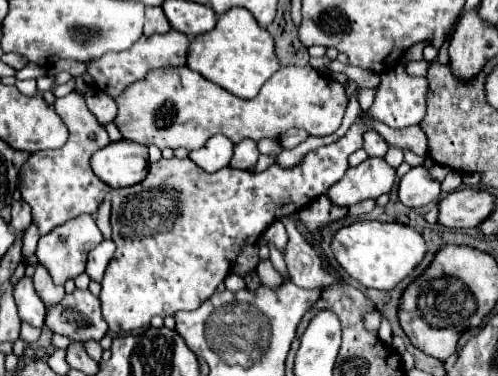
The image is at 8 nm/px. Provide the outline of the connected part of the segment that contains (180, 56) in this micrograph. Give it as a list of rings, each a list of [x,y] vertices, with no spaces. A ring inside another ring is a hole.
[[[171,29],[171,31],[163,33],[163,35],[151,35],[151,37],[141,35],[141,37],[137,39],[137,43],[135,43],[131,49],[127,49],[127,51],[107,53],[105,57],[87,61],[87,73],[91,75],[93,87],[95,87],[97,91],[107,93],[109,97],[117,97],[117,95],[123,93],[123,89],[125,89],[127,85],[131,85],[133,81],[143,79],[149,69],[185,65],[187,45],[189,45],[187,35],[181,33],[181,31],[175,31],[175,29]]]

